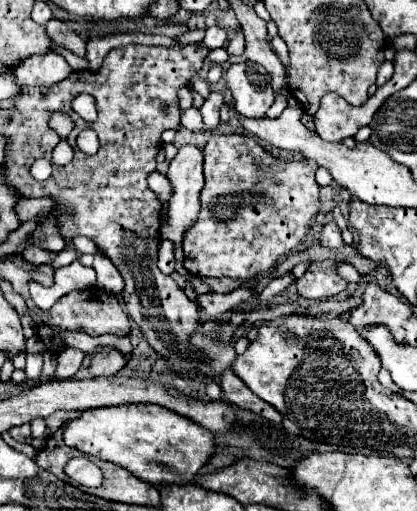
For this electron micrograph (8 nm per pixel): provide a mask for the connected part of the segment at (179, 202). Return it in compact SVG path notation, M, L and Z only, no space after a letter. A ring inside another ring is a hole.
M182 146L178 148L178 154L174 156L174 160L170 162L170 168L168 168L168 174L166 174L174 186L174 194L172 194L172 200L170 200L170 212L168 212L168 222L164 224L164 238L172 240L172 242L182 242L182 236L184 232L194 224L196 216L198 216L198 210L200 210L200 190L204 186L204 176L202 176L202 150L196 148L196 146Z

